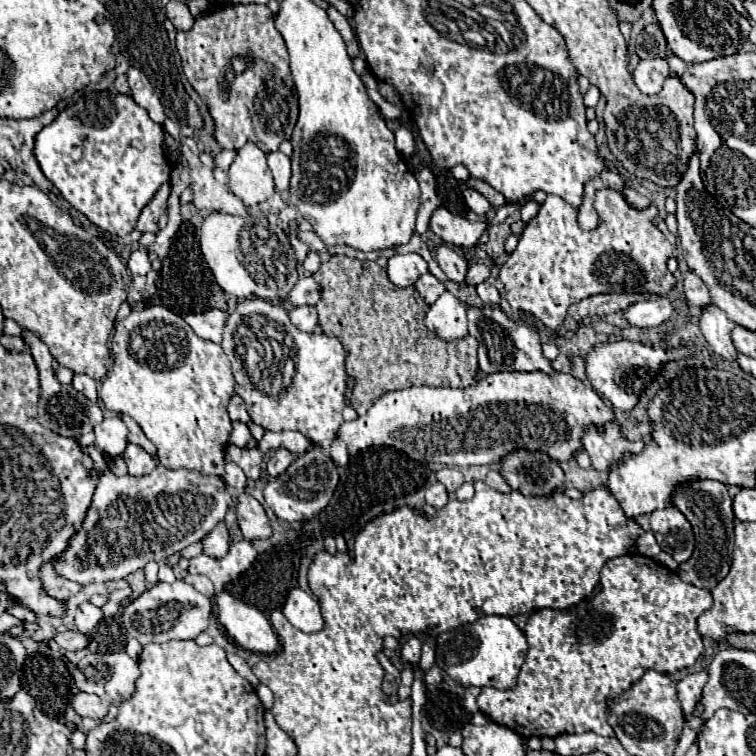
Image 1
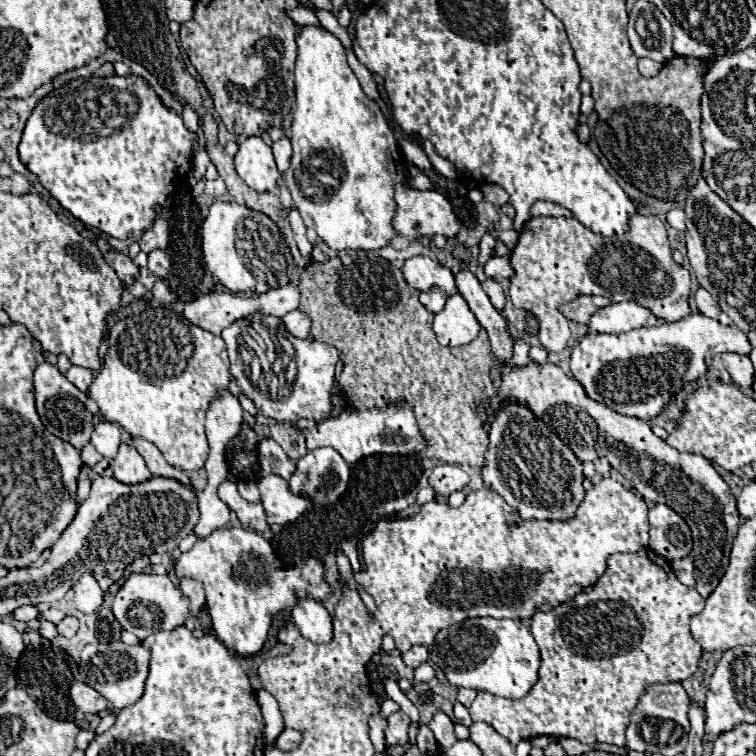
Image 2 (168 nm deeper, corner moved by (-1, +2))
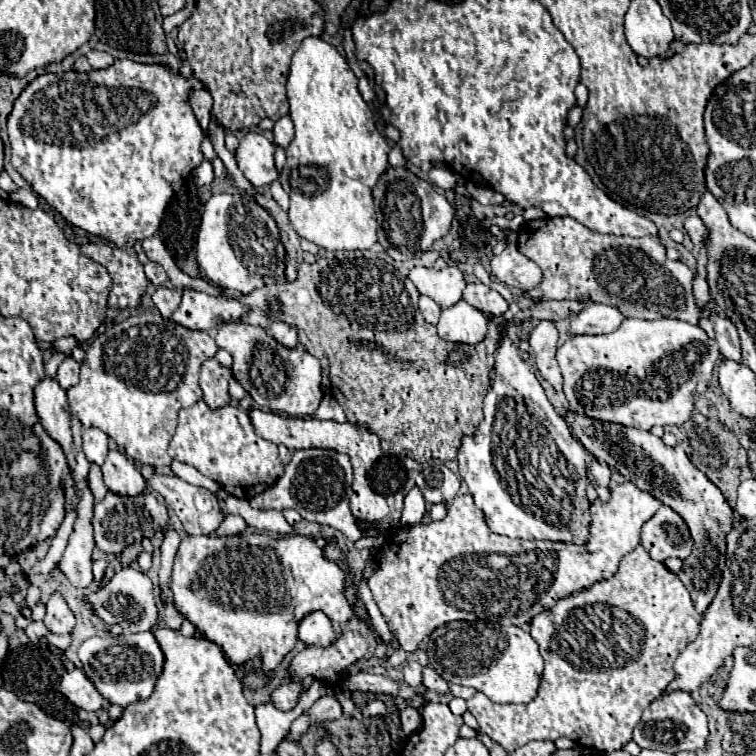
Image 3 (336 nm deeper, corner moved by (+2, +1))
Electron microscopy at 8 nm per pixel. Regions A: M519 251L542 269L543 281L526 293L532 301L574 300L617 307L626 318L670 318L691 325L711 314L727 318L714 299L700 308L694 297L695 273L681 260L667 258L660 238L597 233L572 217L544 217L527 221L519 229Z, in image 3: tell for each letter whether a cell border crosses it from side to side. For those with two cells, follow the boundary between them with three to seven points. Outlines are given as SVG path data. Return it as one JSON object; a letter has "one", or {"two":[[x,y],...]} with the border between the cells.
{"A":"one"}

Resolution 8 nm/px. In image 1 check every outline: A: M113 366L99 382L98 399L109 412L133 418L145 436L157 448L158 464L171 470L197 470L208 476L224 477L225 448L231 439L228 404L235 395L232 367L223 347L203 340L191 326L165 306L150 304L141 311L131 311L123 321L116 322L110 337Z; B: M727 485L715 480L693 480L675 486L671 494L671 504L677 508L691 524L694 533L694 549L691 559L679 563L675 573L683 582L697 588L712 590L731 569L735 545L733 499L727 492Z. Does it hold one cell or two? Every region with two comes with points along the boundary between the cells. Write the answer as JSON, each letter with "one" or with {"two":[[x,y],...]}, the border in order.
{"A":"one","B":"one"}

